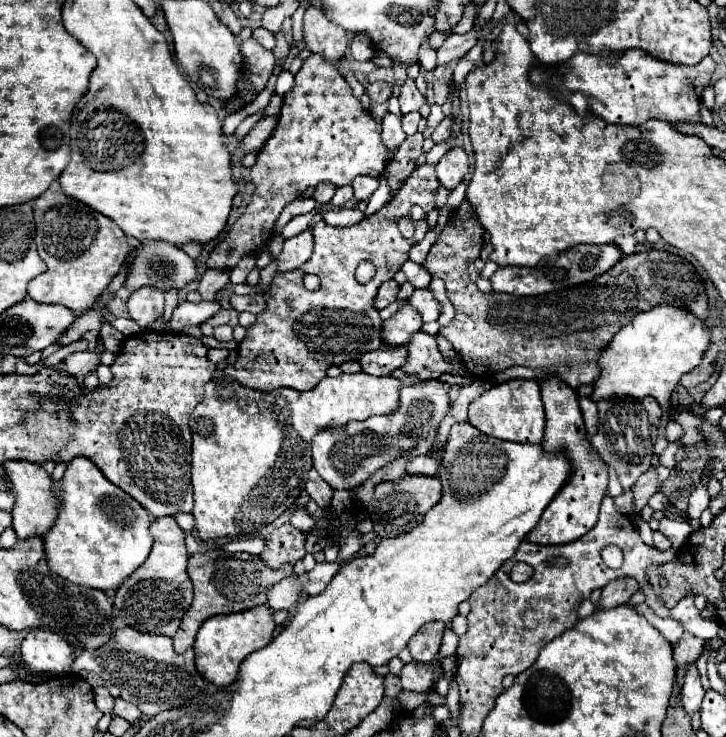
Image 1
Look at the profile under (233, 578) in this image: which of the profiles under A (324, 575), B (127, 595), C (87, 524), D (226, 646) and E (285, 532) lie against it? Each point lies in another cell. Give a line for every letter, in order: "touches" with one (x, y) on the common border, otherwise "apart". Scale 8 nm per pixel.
A: touches (273, 585)
B: touches (192, 595)
C: apart
D: touches (221, 614)
E: touches (272, 567)

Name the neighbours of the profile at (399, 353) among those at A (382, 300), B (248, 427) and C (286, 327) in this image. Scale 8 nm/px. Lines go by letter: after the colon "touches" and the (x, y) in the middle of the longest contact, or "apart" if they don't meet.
A: apart
B: touches (390, 373)
C: touches (370, 351)

